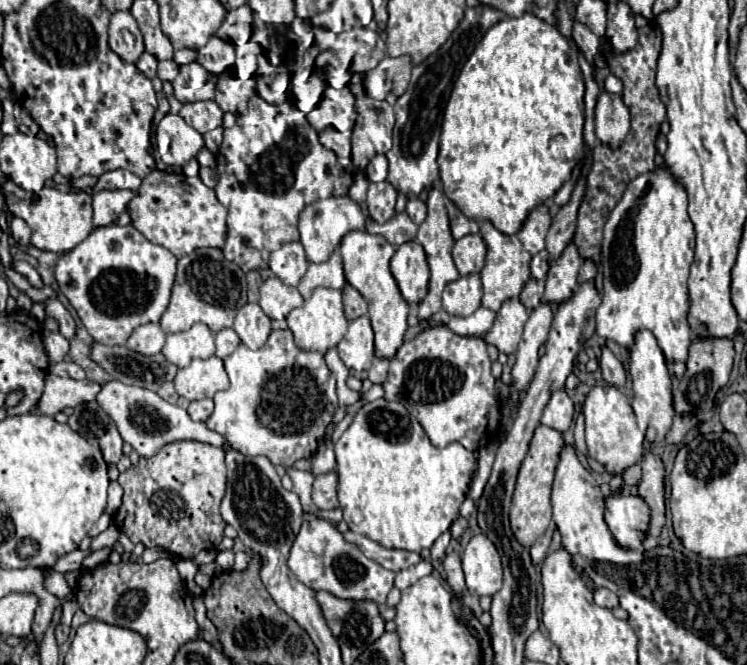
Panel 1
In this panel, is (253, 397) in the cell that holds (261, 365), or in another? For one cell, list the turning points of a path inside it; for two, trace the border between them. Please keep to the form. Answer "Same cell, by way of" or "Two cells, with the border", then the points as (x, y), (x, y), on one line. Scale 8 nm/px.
Same cell, by way of (254, 381)

